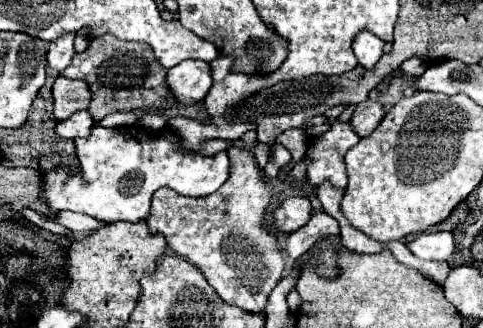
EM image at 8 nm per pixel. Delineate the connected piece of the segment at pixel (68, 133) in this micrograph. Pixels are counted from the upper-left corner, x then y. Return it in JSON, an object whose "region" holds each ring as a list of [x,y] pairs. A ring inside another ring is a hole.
{"region":[[[80,110],[80,112],[72,114],[66,120],[58,120],[54,132],[58,136],[62,136],[62,138],[74,140],[74,138],[86,138],[90,134],[90,128],[92,126],[94,126],[94,120],[88,114],[88,110]]]}

